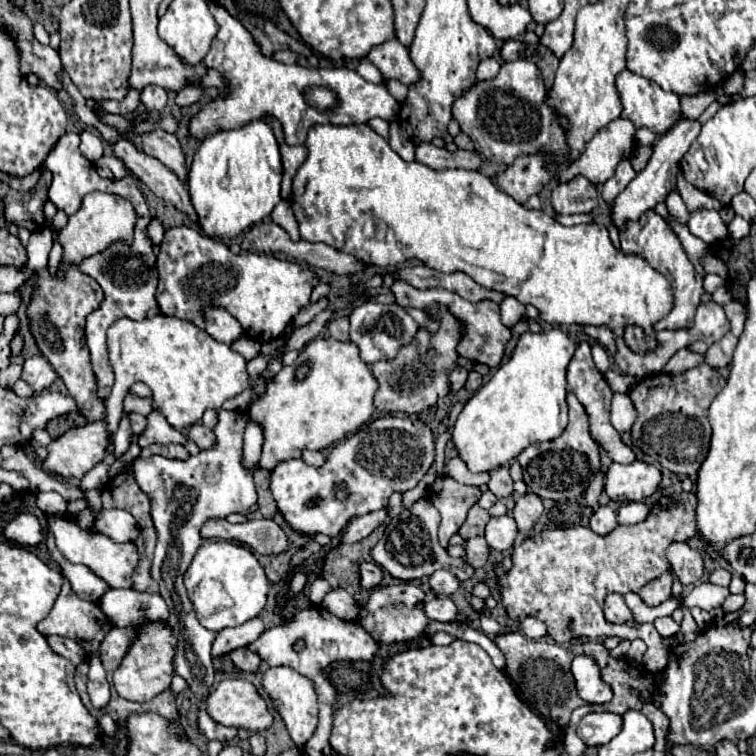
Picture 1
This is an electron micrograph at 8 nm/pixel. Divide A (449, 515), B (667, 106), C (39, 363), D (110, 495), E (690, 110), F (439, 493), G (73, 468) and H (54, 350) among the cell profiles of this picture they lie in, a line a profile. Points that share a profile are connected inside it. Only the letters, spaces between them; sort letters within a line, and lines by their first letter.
A F
B
C
D
E
G
H

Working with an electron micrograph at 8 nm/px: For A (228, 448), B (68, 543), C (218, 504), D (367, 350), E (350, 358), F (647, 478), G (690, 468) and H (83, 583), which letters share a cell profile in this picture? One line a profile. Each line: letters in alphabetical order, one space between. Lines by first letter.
A C
B
D
E
F
G
H

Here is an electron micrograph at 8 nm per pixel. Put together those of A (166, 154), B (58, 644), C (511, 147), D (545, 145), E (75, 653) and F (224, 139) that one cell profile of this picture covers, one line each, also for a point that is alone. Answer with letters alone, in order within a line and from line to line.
A
B E
C D
F

